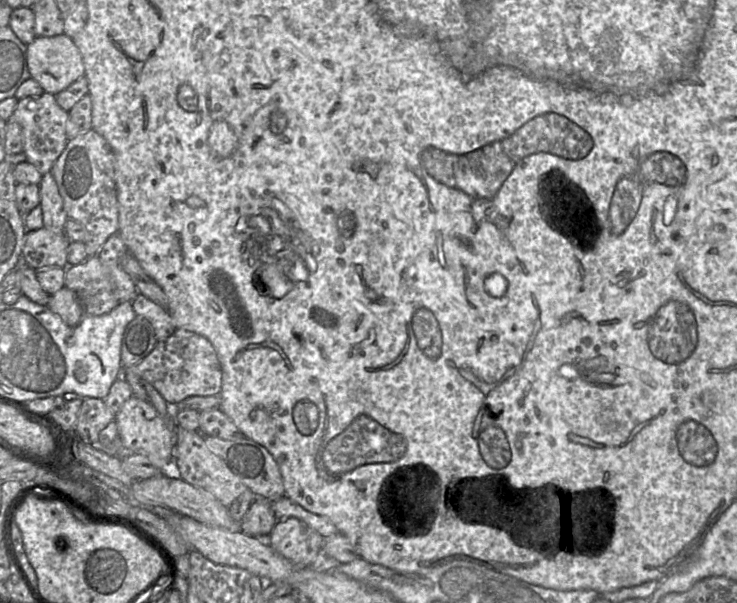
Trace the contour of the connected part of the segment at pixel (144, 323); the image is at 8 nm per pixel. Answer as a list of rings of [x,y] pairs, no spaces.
[[[136,315],[126,326],[123,334],[121,345],[123,368],[138,364],[153,350],[157,343],[158,340],[150,320],[144,316]]]

